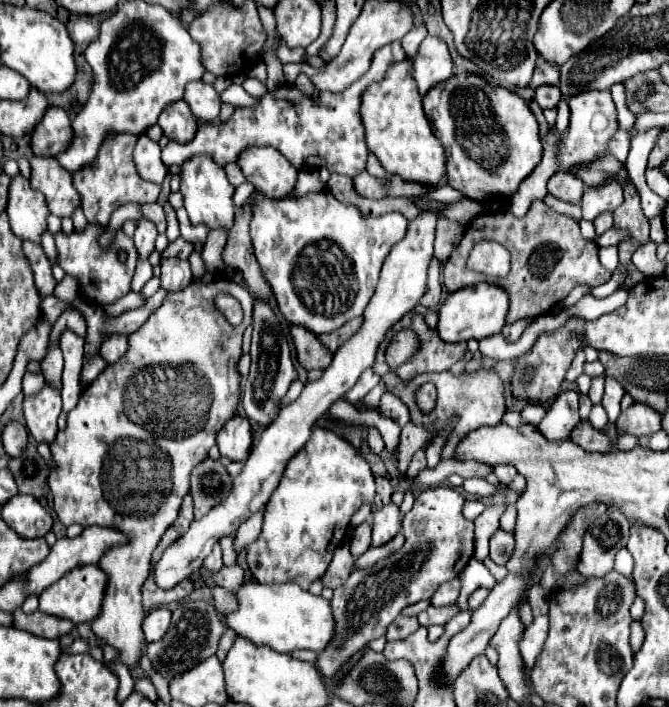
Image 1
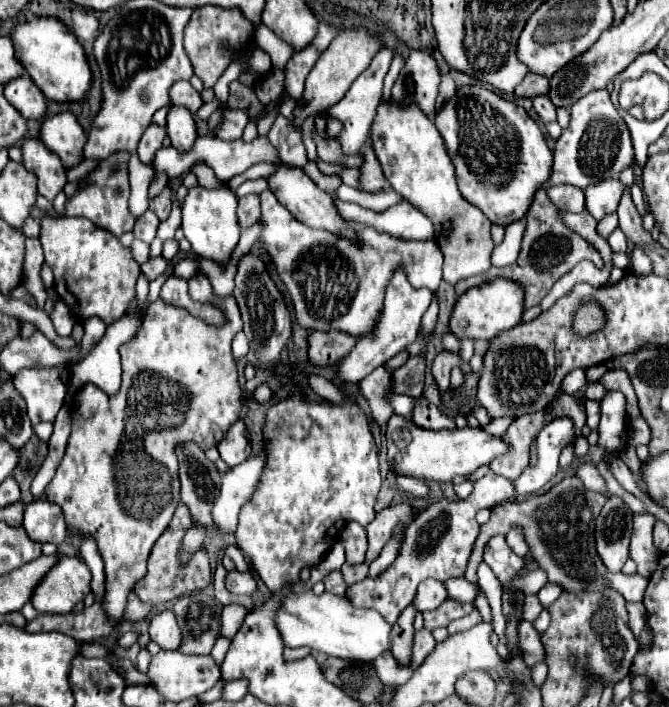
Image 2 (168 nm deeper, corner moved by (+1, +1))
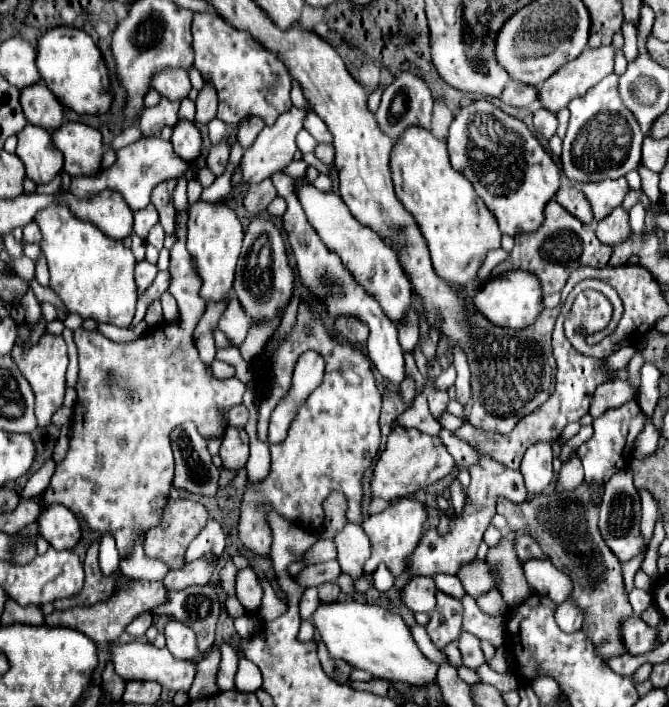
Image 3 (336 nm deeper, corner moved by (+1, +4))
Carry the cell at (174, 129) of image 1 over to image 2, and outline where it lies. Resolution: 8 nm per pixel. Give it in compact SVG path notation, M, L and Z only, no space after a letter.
M170 108L168 112L168 136L172 146L180 152L188 152L198 138L194 116L186 108Z

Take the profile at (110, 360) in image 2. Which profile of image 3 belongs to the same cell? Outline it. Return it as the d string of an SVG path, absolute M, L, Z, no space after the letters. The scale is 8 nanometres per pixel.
M158 271L154 283L150 285L150 289L146 289L140 299L138 299L138 305L136 305L136 315L132 319L132 327L136 327L142 319L144 319L144 313L146 313L146 307L152 299L158 299L166 289L170 287L170 273L168 271Z

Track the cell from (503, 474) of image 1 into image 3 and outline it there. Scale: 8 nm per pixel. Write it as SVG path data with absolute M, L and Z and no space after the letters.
M586 279L582 283L578 283L572 293L568 295L560 315L558 315L558 321L556 321L556 327L554 327L554 335L552 335L552 347L554 347L554 357L558 359L558 373L556 373L556 386L555 391L544 405L540 405L538 409L534 409L534 413L528 413L526 417L522 417L522 421L516 423L516 427L512 429L510 435L502 435L502 433L492 433L492 431L482 431L482 429L476 429L472 427L470 423L464 423L462 427L458 427L454 431L454 435L458 435L460 439L466 439L466 443L470 447L474 447L478 453L484 453L484 455L490 455L494 461L510 467L510 469L518 469L520 467L520 461L522 461L522 455L524 451L528 449L528 445L536 443L538 441L549 441L557 439L562 433L566 425L572 423L572 421L580 421L582 415L588 413L588 407L590 407L590 397L594 393L594 389L608 381L612 375L610 373L604 373L602 371L602 361L590 361L588 357L582 357L580 353L574 351L574 347L570 345L570 341L566 339L564 335L564 319L572 307L572 301L576 299L578 293L582 293L585 289L597 289L603 293L612 303L613 314L610 323L606 329L598 331L598 333L592 333L586 337L586 343L588 345L596 345L598 341L602 341L606 335L610 335L614 329L616 329L623 313L623 303L618 297L618 293L606 285L604 281L598 281L598 279Z

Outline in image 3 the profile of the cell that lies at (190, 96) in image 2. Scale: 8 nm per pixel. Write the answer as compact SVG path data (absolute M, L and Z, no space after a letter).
M168 69L166 73L158 73L158 77L154 77L154 89L170 101L182 101L188 97L192 85L186 69Z

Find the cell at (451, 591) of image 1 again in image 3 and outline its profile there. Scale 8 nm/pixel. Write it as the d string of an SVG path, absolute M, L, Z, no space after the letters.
M414 577L402 589L402 599L414 613L430 613L436 605L436 585L432 577Z

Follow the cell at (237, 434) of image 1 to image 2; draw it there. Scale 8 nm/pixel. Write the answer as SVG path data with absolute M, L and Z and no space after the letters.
M242 420L234 422L234 424L230 426L230 430L226 432L224 440L218 444L220 458L222 458L230 468L238 466L240 462L244 462L244 460L250 456L248 448L250 448L248 428L246 428L246 424L244 424Z

